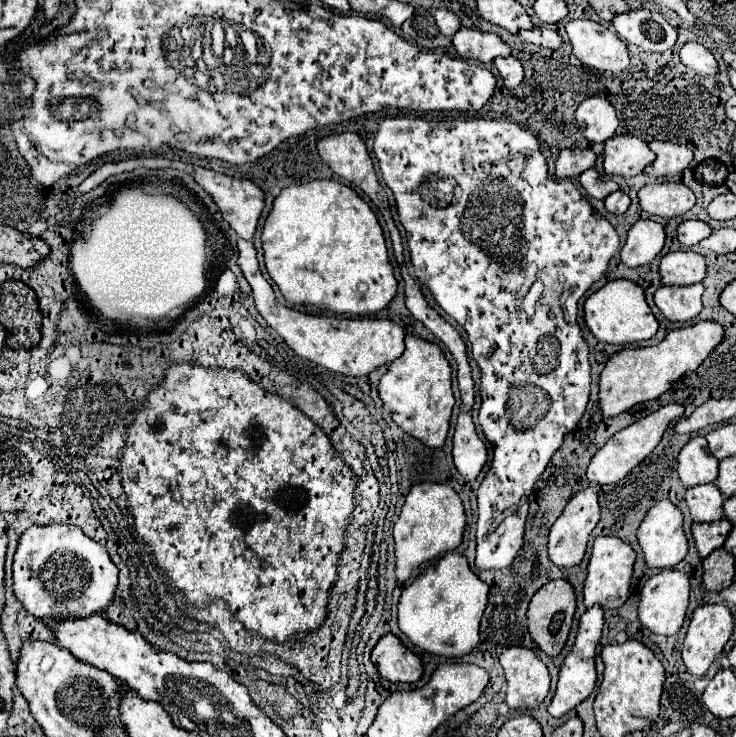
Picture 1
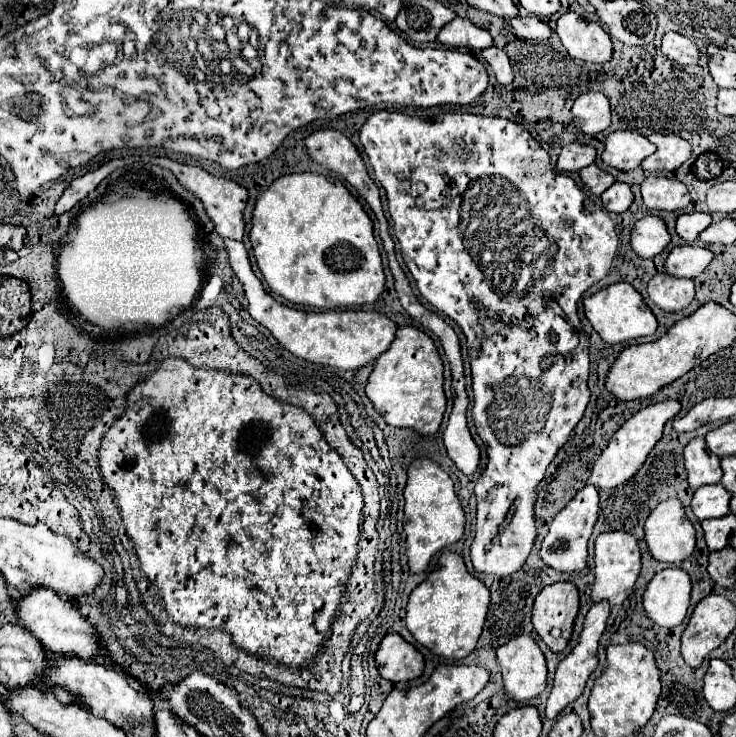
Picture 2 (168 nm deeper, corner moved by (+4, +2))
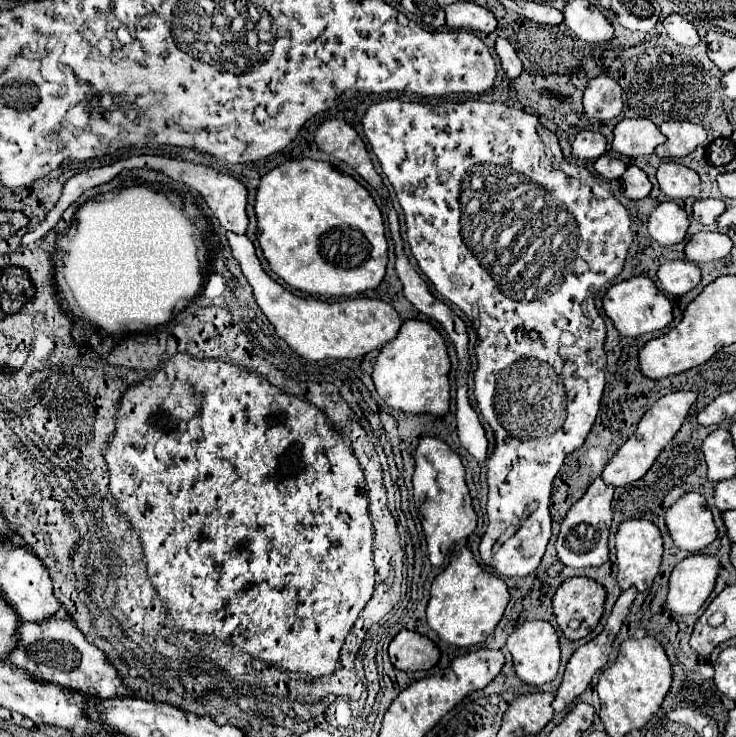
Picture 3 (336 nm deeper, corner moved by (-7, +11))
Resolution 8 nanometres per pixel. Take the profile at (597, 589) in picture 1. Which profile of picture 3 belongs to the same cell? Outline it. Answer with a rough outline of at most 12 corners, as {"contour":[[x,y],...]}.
{"contour":[[649,520],[617,530],[621,590],[647,590],[659,572],[663,538]]}

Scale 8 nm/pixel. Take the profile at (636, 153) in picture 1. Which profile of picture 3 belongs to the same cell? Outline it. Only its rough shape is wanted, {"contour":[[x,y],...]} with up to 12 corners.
{"contour":[[623,118],[613,150],[649,156],[665,142],[647,118]]}

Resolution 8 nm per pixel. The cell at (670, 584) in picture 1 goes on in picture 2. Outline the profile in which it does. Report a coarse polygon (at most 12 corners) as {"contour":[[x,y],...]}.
{"contour":[[658,571],[642,595],[646,615],[678,627],[688,611],[690,577]]}

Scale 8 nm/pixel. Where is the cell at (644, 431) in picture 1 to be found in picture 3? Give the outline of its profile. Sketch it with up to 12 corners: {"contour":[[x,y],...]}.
{"contour":[[695,392],[653,404],[601,478],[627,486],[647,474],[695,404]]}

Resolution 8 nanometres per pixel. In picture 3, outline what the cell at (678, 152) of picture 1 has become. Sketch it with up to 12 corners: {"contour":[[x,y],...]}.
{"contour":[[667,120],[659,128],[667,142],[655,154],[679,158],[707,138],[705,128]]}

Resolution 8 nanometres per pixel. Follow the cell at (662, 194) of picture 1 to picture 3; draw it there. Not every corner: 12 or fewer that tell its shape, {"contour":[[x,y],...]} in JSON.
{"contour":[[679,162],[657,168],[661,192],[671,200],[697,198],[699,174]]}

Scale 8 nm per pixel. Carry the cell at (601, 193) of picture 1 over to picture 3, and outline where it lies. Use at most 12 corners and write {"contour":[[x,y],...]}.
{"contour":[[601,156],[595,170],[605,180],[617,180],[625,164],[617,158]]}

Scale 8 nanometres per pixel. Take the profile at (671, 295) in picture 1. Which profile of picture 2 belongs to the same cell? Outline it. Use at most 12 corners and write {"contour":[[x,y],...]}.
{"contour":[[660,273],[648,281],[650,299],[666,313],[686,309],[694,281]]}

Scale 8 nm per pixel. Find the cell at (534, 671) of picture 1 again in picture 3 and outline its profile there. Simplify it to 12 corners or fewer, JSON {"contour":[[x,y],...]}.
{"contour":[[543,620],[509,638],[517,676],[533,686],[559,670],[559,638]]}

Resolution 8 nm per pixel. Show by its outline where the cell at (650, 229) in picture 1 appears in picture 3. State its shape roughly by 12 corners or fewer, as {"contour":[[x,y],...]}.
{"contour":[[675,202],[649,216],[649,234],[671,246],[685,238],[689,220]]}

